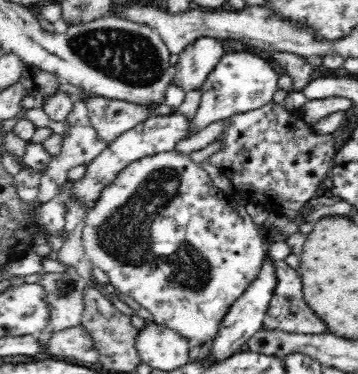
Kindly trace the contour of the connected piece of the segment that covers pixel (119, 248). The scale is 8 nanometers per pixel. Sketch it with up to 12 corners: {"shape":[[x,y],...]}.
{"shape":[[189,154],[125,166],[86,259],[192,345],[265,231]]}

